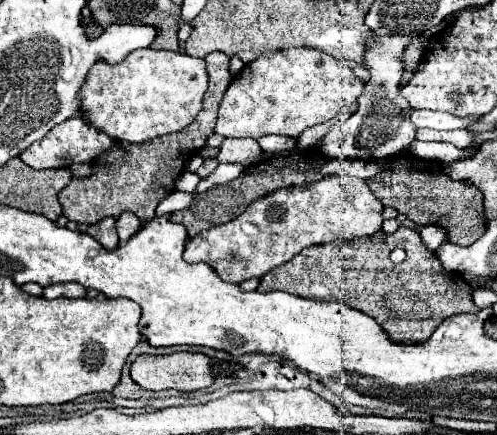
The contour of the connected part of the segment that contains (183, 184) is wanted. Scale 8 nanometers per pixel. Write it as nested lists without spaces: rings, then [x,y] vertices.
[[[184,172],[178,180],[176,180],[176,190],[184,190],[184,192],[192,192],[200,182],[200,176],[194,172]]]

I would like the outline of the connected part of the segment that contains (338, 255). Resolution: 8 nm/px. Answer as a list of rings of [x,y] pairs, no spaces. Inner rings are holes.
[[[400,226],[394,234],[372,234],[370,238],[334,240],[304,248],[290,262],[270,270],[260,278],[258,292],[284,290],[320,302],[346,302],[368,314],[394,342],[422,342],[446,318],[460,312],[478,312],[472,302],[472,288],[460,274],[446,272],[436,254],[426,250],[418,230]],[[402,248],[406,258],[400,264],[390,260],[390,252]]]

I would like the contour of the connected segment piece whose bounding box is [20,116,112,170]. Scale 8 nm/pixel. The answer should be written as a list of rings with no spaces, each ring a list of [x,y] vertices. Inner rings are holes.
[[[68,118],[66,122],[54,126],[54,130],[50,130],[50,134],[46,134],[46,138],[34,142],[34,146],[26,148],[20,158],[40,170],[40,168],[68,168],[76,162],[88,162],[92,158],[96,158],[98,154],[102,154],[104,150],[108,150],[112,146],[112,138],[106,136],[100,130],[94,130],[90,124],[86,124],[82,118]]]

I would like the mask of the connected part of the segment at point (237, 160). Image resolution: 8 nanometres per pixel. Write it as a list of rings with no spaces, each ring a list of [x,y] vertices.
[[[226,138],[220,146],[218,162],[222,164],[242,164],[242,166],[252,166],[260,162],[262,158],[262,148],[258,146],[256,140],[230,140]]]

